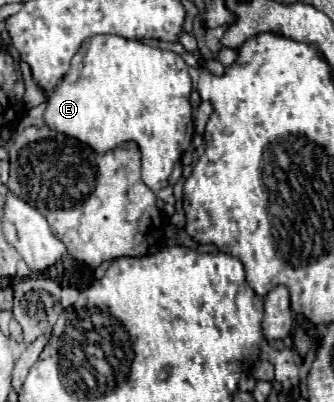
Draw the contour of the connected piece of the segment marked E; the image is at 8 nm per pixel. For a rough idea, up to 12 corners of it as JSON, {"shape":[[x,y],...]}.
{"shape":[[92,36],[48,128],[142,152],[158,192],[194,134],[188,66]]}

